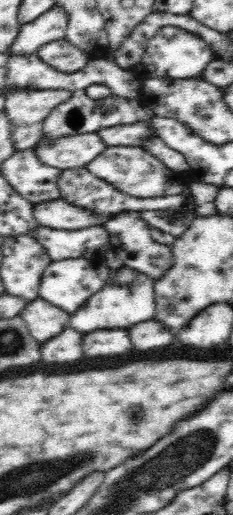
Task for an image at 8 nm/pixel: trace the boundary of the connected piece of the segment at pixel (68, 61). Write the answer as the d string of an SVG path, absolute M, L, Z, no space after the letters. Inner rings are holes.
M65 37L43 45L34 54L62 73L80 71L90 60L87 52L66 41Z

